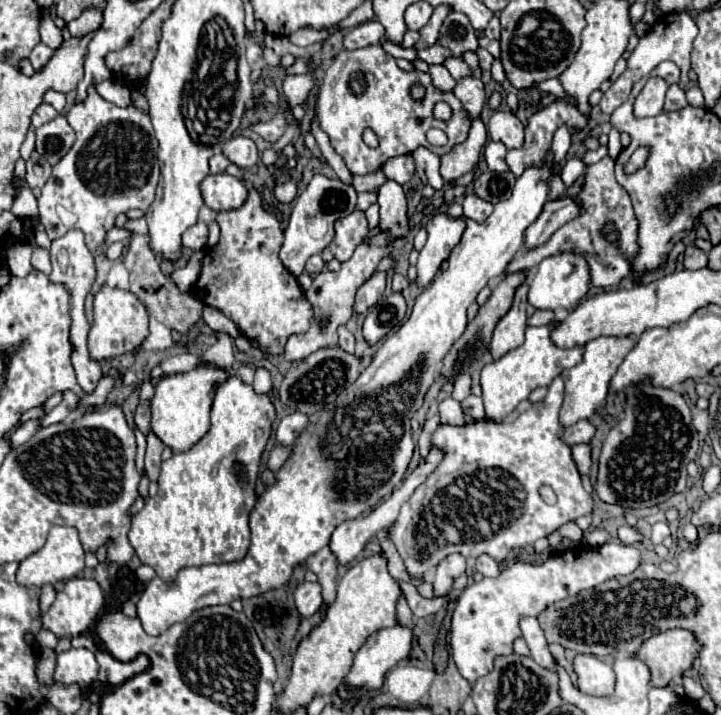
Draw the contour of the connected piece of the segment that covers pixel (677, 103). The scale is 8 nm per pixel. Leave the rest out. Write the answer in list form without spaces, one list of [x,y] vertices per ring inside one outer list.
[[[672,84],[670,90],[668,90],[668,94],[666,94],[666,104],[664,104],[664,108],[666,108],[666,110],[680,110],[680,106],[686,106],[686,104],[688,104],[688,102],[686,102],[684,90],[682,90],[678,84]]]

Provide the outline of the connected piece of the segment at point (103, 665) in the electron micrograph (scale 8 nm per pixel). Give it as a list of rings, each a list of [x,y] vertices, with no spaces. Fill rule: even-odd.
[[[96,652],[96,660],[100,664],[98,680],[104,684],[112,684],[112,686],[120,686],[128,678],[132,678],[148,668],[148,658],[144,654],[138,656],[136,660],[124,664],[124,662],[112,658],[108,652]]]

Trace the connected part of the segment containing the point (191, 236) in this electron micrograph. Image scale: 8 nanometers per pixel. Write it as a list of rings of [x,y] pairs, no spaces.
[[[198,220],[194,226],[190,226],[186,232],[184,232],[184,238],[182,238],[184,246],[186,248],[192,248],[192,250],[202,250],[208,242],[208,226],[206,222]]]

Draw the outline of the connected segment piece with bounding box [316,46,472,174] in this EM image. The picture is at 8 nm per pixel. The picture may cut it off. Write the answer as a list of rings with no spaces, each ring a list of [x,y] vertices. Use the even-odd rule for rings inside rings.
[[[366,46],[358,50],[342,50],[334,56],[332,66],[326,70],[318,98],[316,98],[316,118],[320,128],[328,134],[330,144],[336,154],[342,156],[344,164],[352,174],[370,174],[382,168],[382,164],[390,158],[412,154],[418,146],[428,148],[436,156],[444,156],[452,146],[464,142],[468,138],[472,118],[464,110],[462,102],[452,92],[442,92],[432,86],[430,74],[420,70],[400,70],[396,60],[384,52],[382,46]],[[420,82],[426,88],[426,98],[422,102],[414,102],[410,98],[412,84]],[[436,102],[448,102],[452,106],[452,118],[448,122],[440,122],[432,118],[432,108]],[[364,128],[372,128],[380,140],[378,148],[368,148],[362,140]],[[430,128],[440,128],[446,132],[448,142],[440,148],[428,144],[426,132]]]

